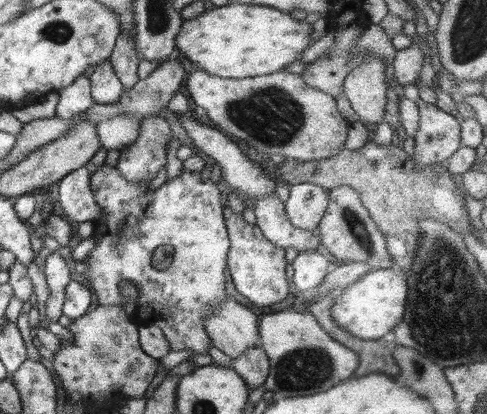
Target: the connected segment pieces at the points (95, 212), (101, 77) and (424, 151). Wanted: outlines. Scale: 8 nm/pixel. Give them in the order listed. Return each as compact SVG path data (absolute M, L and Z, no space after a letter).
M86 167L78 168L70 171L66 176L63 176L58 183L59 186L59 198L63 210L61 214L68 220L76 220L76 222L86 222L87 220L95 220L96 218L103 217L102 209L97 205L95 201L92 189L91 189L91 176Z
M108 58L98 64L89 79L91 84L90 98L95 103L112 104L118 102L118 99L122 96L123 84L116 76Z
M422 99L417 103L419 110L418 132L414 138L412 159L417 170L428 166L445 165L461 147L461 118L452 116Z

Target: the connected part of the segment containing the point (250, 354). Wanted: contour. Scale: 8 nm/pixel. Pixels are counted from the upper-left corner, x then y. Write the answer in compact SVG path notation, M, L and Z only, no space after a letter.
M252 347L231 360L230 367L247 382L250 391L263 385L269 376L270 362L262 348Z

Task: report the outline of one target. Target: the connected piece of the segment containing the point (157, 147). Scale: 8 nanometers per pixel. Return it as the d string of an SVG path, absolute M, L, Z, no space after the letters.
M166 116L148 117L141 121L137 141L120 150L115 166L131 183L150 182L166 163L168 136L172 134Z

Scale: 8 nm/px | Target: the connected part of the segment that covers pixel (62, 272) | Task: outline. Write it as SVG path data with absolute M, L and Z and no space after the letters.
M54 251L44 262L44 276L50 289L46 301L46 316L54 322L63 314L66 285L75 277L59 252Z

